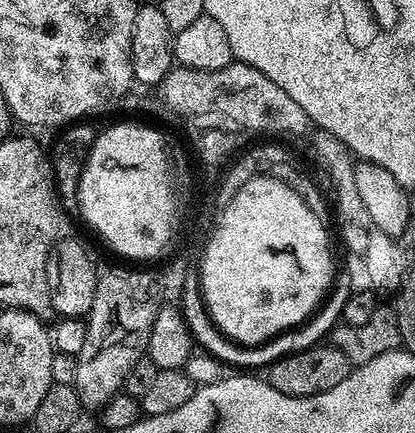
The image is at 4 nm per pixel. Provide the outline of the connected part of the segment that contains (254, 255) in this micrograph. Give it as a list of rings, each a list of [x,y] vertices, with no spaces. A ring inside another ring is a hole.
[[[262,174],[251,178],[243,186],[243,190],[239,190],[239,194],[235,194],[235,198],[231,198],[229,205],[223,210],[223,216],[218,219],[218,230],[215,232],[217,240],[214,240],[209,247],[209,257],[201,258],[199,262],[201,265],[201,268],[199,267],[201,292],[209,295],[207,306],[210,317],[214,325],[228,339],[242,346],[257,346],[266,340],[272,340],[275,336],[280,336],[282,332],[288,332],[289,329],[304,324],[317,311],[319,305],[326,299],[327,293],[335,280],[335,275],[333,276],[333,256],[329,253],[329,236],[325,233],[325,223],[326,221],[322,217],[316,216],[310,210],[307,202],[303,202],[303,198],[299,198],[299,194],[295,194],[295,190],[291,190],[291,186],[279,182],[271,174]]]

